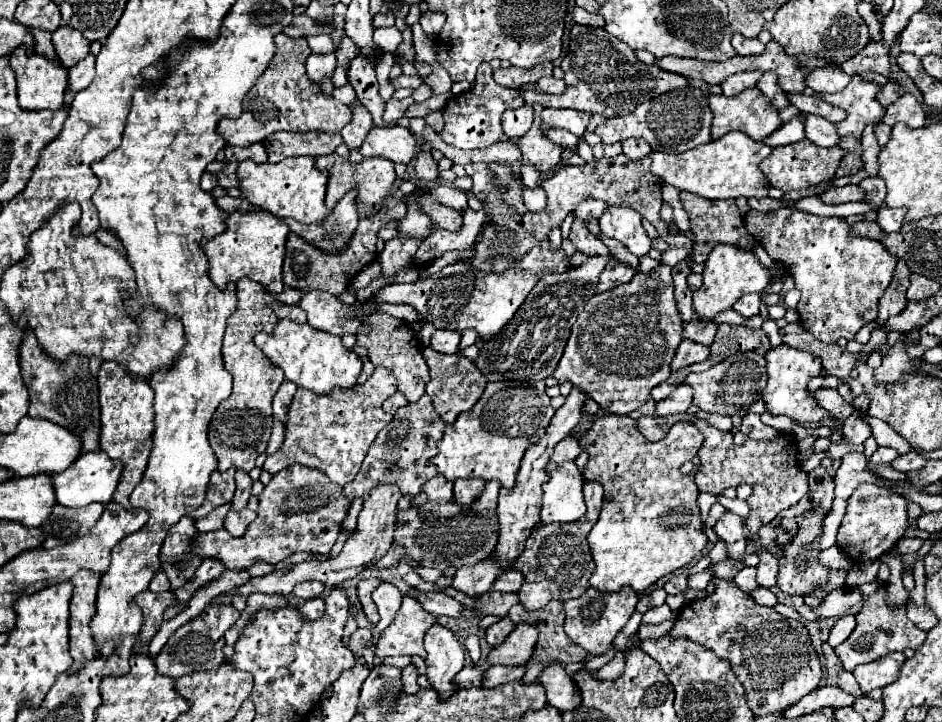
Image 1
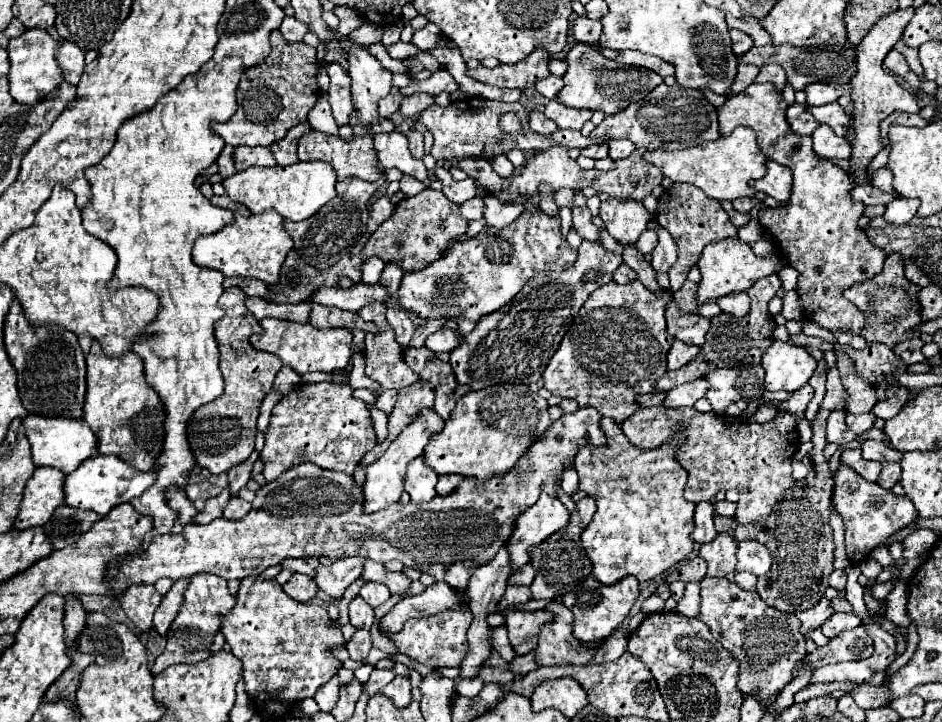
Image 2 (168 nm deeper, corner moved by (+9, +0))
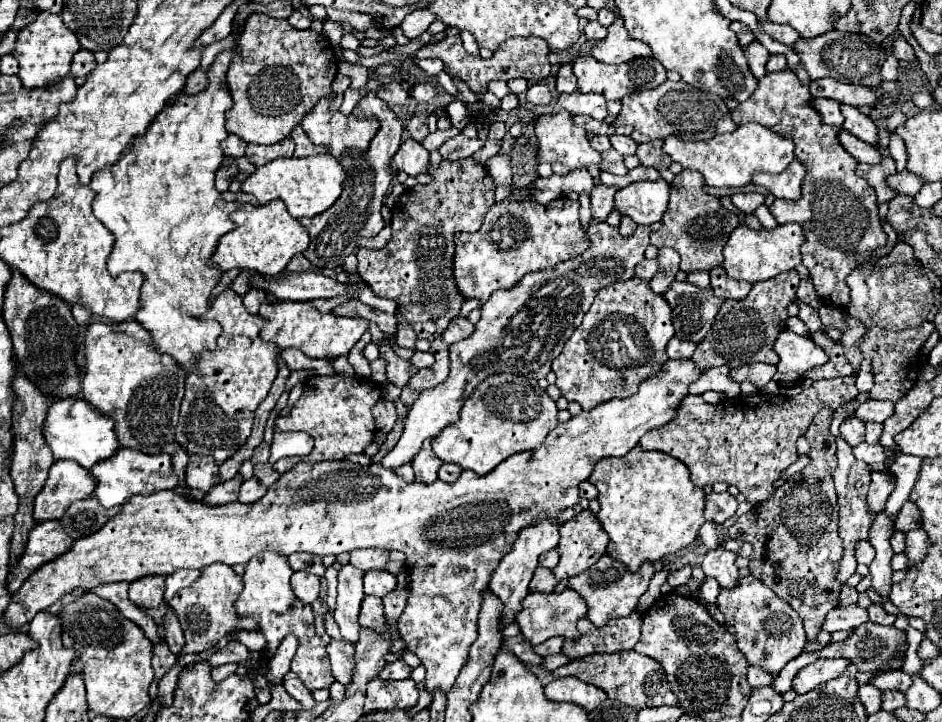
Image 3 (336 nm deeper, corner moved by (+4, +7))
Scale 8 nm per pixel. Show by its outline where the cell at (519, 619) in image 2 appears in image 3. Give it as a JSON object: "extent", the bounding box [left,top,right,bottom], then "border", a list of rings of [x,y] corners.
{"extent":[515,589,587,645],"border":[[[565,589],[561,595],[555,593],[529,593],[523,599],[523,607],[519,611],[519,615],[515,615],[515,621],[521,627],[521,635],[531,643],[531,645],[539,645],[551,637],[567,637],[567,639],[577,639],[579,633],[575,629],[575,623],[585,617],[587,605],[585,601],[571,589]]]}

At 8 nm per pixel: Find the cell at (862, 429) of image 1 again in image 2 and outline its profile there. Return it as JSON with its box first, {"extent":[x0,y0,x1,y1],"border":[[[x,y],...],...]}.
{"extent":[846,412,876,432],"border":[[[866,412],[866,414],[846,414],[846,426],[852,430],[852,432],[866,432],[874,426],[876,422],[876,416],[872,412]]]}

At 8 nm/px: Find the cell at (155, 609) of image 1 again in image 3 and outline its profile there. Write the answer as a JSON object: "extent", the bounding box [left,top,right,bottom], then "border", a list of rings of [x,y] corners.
{"extent":[129,575,165,609],"border":[[[147,575],[129,585],[129,599],[139,609],[153,609],[159,607],[165,593],[165,577],[163,575]]]}

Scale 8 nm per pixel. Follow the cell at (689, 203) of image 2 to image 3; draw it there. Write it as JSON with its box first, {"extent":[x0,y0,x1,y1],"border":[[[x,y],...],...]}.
{"extent":[651,171,739,273],"border":[[[681,171],[671,183],[671,199],[663,215],[663,227],[651,233],[651,245],[673,247],[681,255],[681,269],[685,273],[711,271],[723,263],[721,249],[737,225],[739,217],[727,211],[719,197],[705,193],[705,179],[701,173]]]}

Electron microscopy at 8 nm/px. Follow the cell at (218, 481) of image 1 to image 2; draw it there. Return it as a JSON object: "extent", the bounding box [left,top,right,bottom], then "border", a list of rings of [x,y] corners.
{"extent":[186,466,228,510],"border":[[[194,466],[190,470],[190,476],[188,476],[188,484],[186,484],[186,494],[188,494],[188,500],[198,508],[202,510],[202,506],[206,504],[208,498],[212,498],[214,494],[220,494],[222,488],[228,486],[228,476],[226,474],[210,474],[206,468],[202,466]]]}

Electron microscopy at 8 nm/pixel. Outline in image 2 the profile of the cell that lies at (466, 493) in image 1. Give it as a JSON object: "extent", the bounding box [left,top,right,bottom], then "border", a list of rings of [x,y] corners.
{"extent":[436,474,464,496],"border":[[[458,474],[440,476],[440,478],[438,478],[438,484],[436,484],[436,492],[438,492],[440,496],[446,496],[446,494],[450,494],[462,480],[464,480],[464,478],[458,476]]]}

